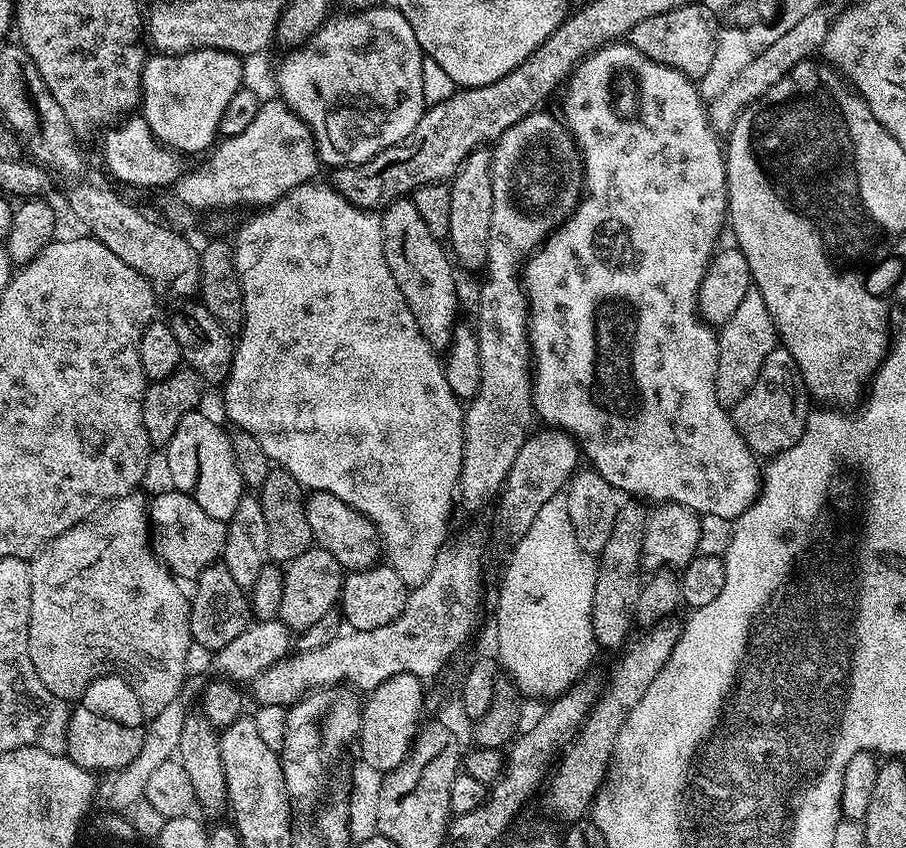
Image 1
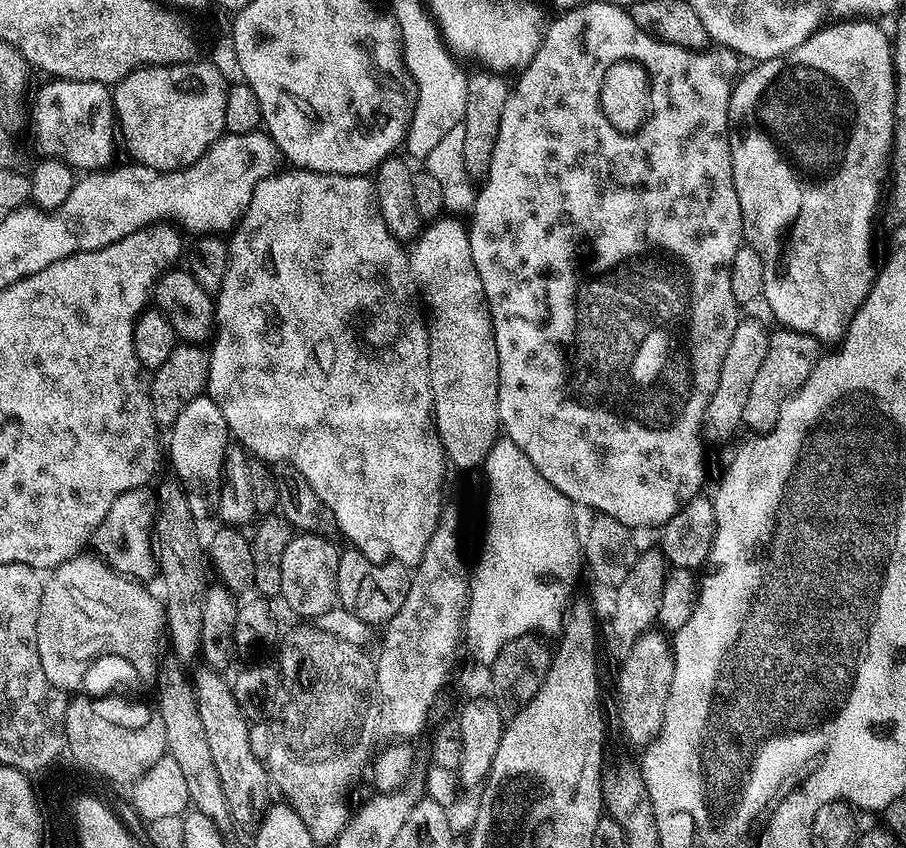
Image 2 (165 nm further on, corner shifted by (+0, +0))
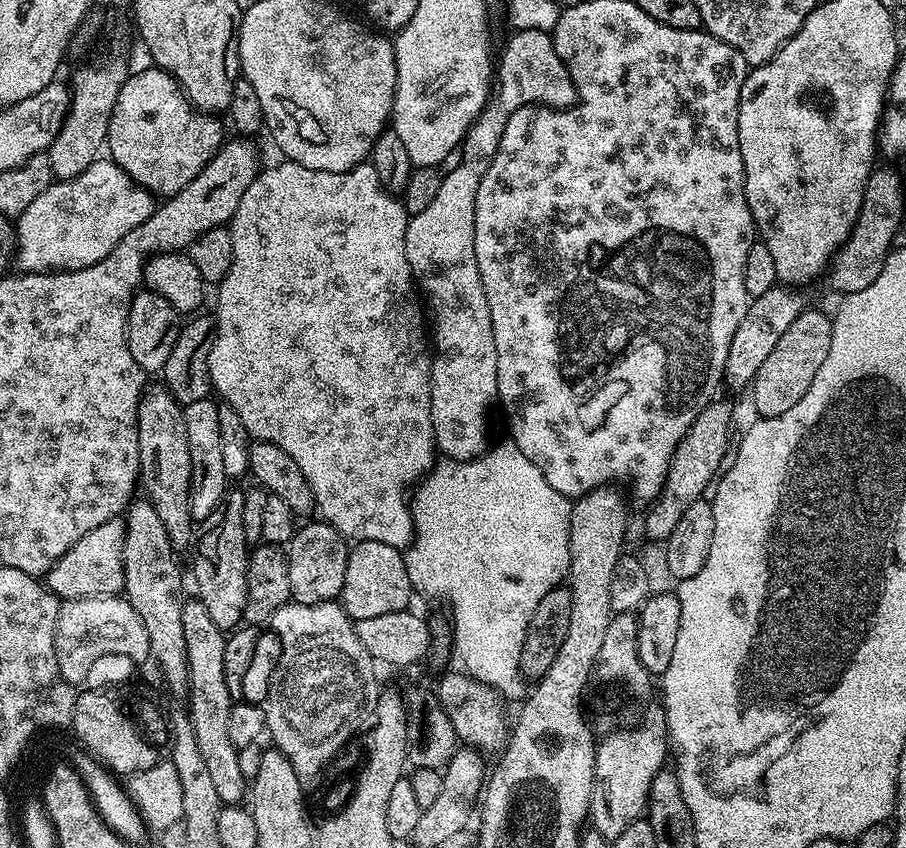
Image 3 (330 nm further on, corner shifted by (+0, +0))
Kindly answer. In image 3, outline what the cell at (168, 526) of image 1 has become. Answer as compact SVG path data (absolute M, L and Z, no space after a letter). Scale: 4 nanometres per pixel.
M108 520L90 530L66 554L62 554L46 573L46 588L61 601L78 600L82 596L114 596L124 590L124 521Z

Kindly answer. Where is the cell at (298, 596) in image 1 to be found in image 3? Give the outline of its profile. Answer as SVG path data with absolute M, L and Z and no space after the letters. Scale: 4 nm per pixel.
M308 524L297 531L286 545L290 594L298 604L327 604L339 597L346 578L349 545L331 524Z

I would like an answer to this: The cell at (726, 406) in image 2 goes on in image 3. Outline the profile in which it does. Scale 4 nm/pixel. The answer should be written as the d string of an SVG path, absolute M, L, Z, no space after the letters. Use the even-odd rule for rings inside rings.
M719 402L707 404L698 414L698 418L694 418L690 430L674 450L666 474L666 482L662 486L660 495L647 505L648 513L644 516L644 532L650 539L660 540L659 542L667 541L668 535L678 524L678 518L682 518L682 514L709 491L710 485L717 479L729 455L728 435L731 432L732 408L728 404L719 404ZM724 455L726 455L725 460ZM708 483L710 483L709 488Z

